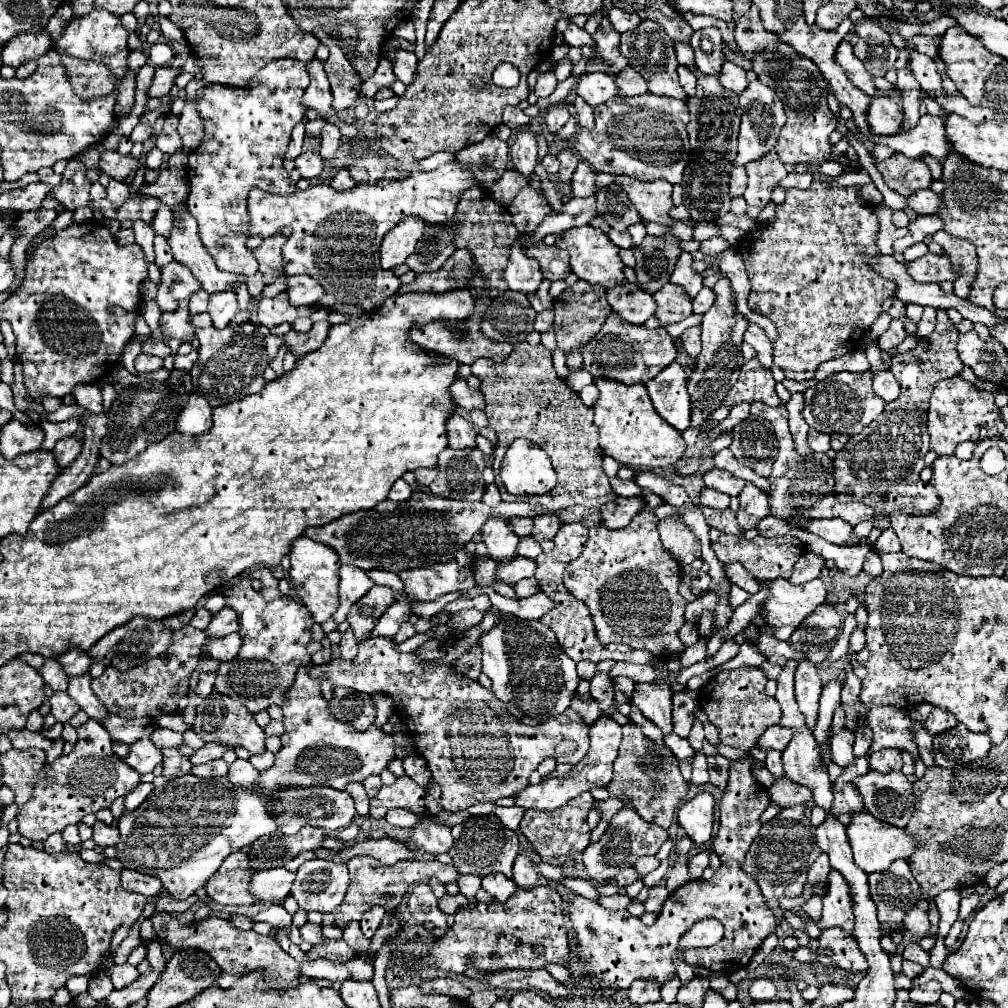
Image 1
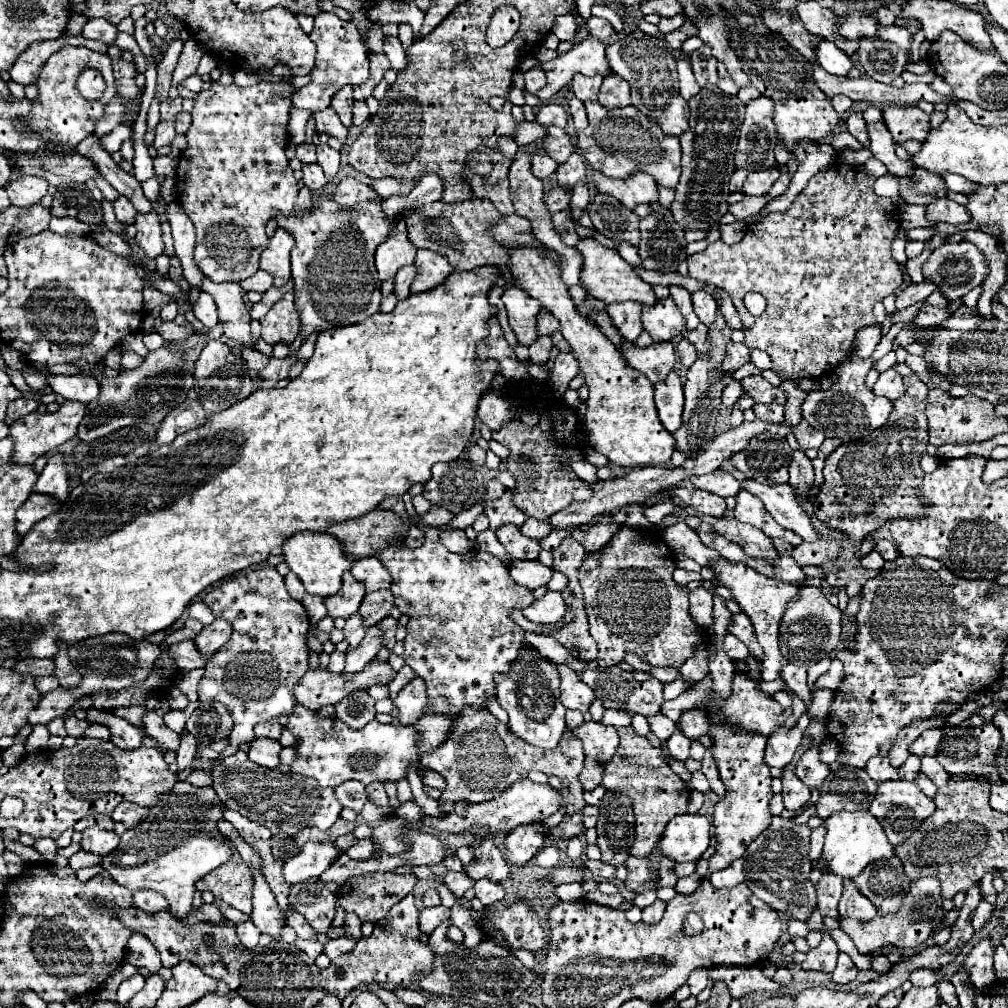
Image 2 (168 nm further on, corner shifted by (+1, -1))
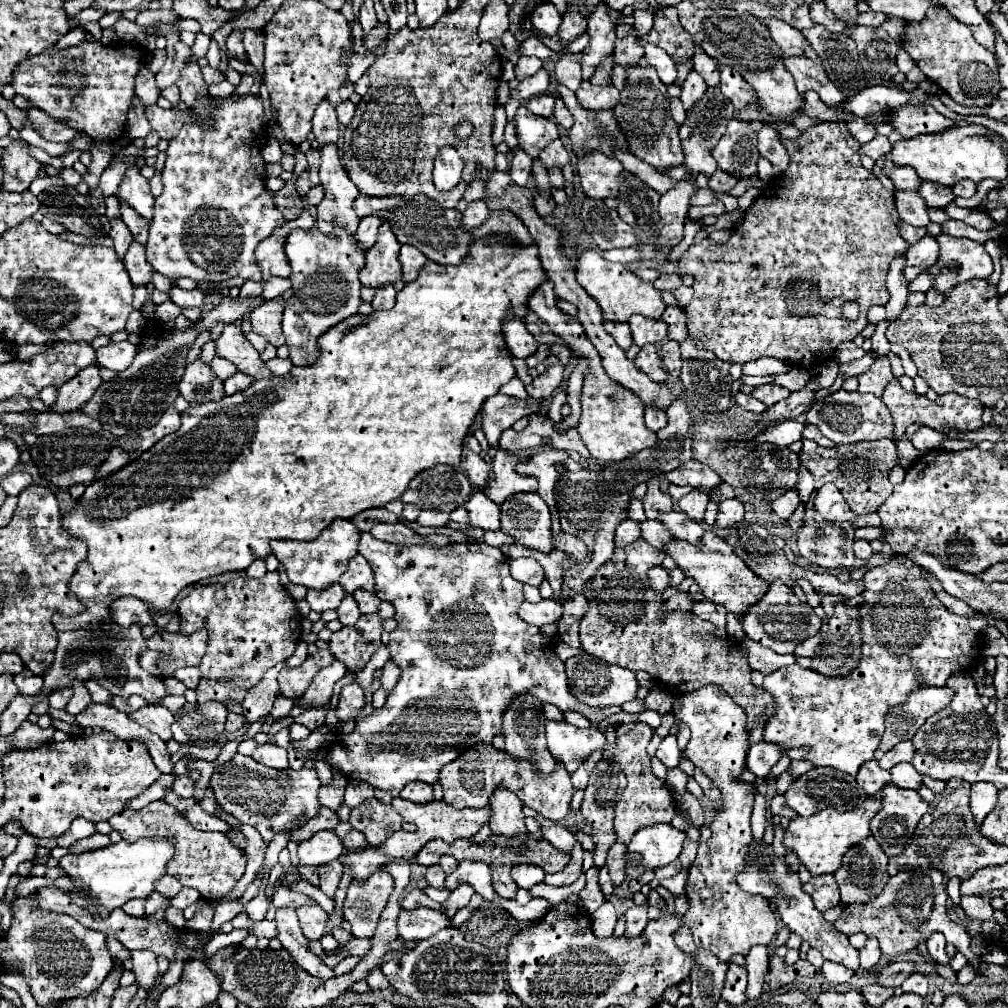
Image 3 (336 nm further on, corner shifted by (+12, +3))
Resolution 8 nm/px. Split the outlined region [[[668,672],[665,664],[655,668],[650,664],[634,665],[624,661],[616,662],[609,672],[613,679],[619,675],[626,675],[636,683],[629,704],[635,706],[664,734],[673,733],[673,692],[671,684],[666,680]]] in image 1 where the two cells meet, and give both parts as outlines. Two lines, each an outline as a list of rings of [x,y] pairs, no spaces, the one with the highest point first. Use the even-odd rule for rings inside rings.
[[[620,661],[620,663],[616,662],[614,667],[609,672],[609,676],[611,678],[616,678],[617,676],[628,676],[630,677],[636,684],[637,683],[652,683],[652,681],[658,679],[658,674],[656,674],[657,668],[648,665],[634,665],[634,663],[625,663],[624,661]]]
[[[664,665],[656,667],[658,679],[652,683],[637,683],[630,697],[631,706],[652,721],[664,734],[673,733],[673,692],[666,680],[669,670]]]

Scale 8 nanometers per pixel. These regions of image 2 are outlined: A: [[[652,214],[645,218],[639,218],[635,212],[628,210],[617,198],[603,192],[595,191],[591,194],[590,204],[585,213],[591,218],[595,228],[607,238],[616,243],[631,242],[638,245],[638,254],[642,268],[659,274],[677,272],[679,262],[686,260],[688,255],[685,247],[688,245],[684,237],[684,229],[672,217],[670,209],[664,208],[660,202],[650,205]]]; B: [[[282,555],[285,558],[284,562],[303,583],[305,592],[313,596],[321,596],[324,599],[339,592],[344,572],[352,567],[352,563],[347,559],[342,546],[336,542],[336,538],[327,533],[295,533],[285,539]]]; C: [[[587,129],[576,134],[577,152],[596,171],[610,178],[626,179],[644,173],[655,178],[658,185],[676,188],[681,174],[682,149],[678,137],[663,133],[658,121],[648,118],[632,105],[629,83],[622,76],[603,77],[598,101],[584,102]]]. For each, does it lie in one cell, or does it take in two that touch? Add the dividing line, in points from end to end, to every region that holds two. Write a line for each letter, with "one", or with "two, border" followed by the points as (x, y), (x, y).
A: two, border (642, 218), (638, 226), (638, 244)
B: one
C: two, border (598, 100), (607, 108), (631, 105)

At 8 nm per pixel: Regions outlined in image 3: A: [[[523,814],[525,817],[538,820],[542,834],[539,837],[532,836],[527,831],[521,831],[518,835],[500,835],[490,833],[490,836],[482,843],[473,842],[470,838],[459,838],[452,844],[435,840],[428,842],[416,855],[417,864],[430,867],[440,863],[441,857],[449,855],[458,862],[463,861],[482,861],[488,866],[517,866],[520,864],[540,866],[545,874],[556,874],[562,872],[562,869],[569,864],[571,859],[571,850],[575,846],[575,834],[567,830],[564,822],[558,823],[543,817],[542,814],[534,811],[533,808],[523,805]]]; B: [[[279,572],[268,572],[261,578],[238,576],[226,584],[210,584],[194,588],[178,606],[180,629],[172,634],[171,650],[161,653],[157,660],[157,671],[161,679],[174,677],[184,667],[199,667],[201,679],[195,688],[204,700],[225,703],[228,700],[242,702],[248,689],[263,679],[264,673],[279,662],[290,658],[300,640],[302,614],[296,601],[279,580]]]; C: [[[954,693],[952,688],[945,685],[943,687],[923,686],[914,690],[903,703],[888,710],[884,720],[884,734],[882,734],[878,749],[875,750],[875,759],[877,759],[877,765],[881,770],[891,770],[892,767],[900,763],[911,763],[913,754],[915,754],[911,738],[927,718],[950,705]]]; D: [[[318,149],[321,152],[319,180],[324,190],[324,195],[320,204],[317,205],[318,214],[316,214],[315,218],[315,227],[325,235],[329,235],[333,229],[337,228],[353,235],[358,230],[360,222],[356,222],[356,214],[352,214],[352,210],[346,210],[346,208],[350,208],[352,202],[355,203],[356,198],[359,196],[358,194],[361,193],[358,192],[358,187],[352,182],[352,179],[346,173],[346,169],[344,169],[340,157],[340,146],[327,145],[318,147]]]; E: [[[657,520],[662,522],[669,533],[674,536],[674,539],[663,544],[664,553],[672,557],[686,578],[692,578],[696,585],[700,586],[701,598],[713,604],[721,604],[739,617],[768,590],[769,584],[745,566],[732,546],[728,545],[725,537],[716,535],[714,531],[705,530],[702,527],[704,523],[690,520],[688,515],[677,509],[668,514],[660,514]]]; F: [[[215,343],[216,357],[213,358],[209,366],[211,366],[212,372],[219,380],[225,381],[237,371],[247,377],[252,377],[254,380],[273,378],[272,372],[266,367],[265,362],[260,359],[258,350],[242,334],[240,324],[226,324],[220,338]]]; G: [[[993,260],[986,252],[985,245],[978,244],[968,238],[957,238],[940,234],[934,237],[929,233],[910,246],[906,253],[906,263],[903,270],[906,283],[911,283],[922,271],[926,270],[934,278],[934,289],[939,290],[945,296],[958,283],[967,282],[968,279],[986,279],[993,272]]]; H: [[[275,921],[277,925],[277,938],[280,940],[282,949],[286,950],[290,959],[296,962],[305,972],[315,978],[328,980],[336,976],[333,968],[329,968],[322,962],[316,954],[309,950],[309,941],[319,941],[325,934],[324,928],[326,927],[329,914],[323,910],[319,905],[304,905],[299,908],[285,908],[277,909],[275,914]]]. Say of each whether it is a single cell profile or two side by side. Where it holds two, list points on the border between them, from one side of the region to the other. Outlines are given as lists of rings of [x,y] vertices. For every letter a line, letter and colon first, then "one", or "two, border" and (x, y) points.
A: two, border (540, 836), (547, 839), (558, 849), (570, 853)
B: two, border (178, 633), (188, 634), (202, 628), (207, 634), (206, 647), (199, 666)
C: two, border (910, 741), (900, 741), (877, 759)
D: one
E: two, border (705, 530), (696, 542), (686, 541), (678, 537), (674, 538)
F: two, border (216, 357), (219, 356), (227, 360), (236, 371)
G: two, border (936, 237), (935, 240), (939, 248), (938, 259), (926, 270)
H: two, border (295, 909), (299, 930), (309, 940)

